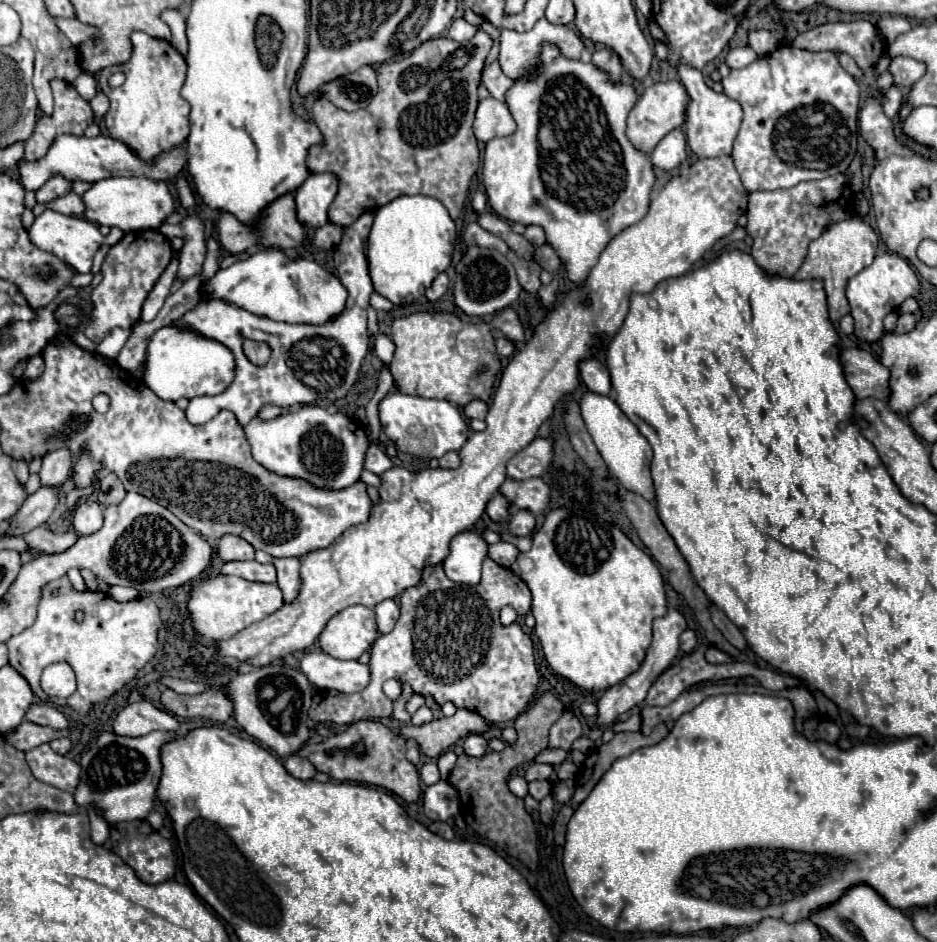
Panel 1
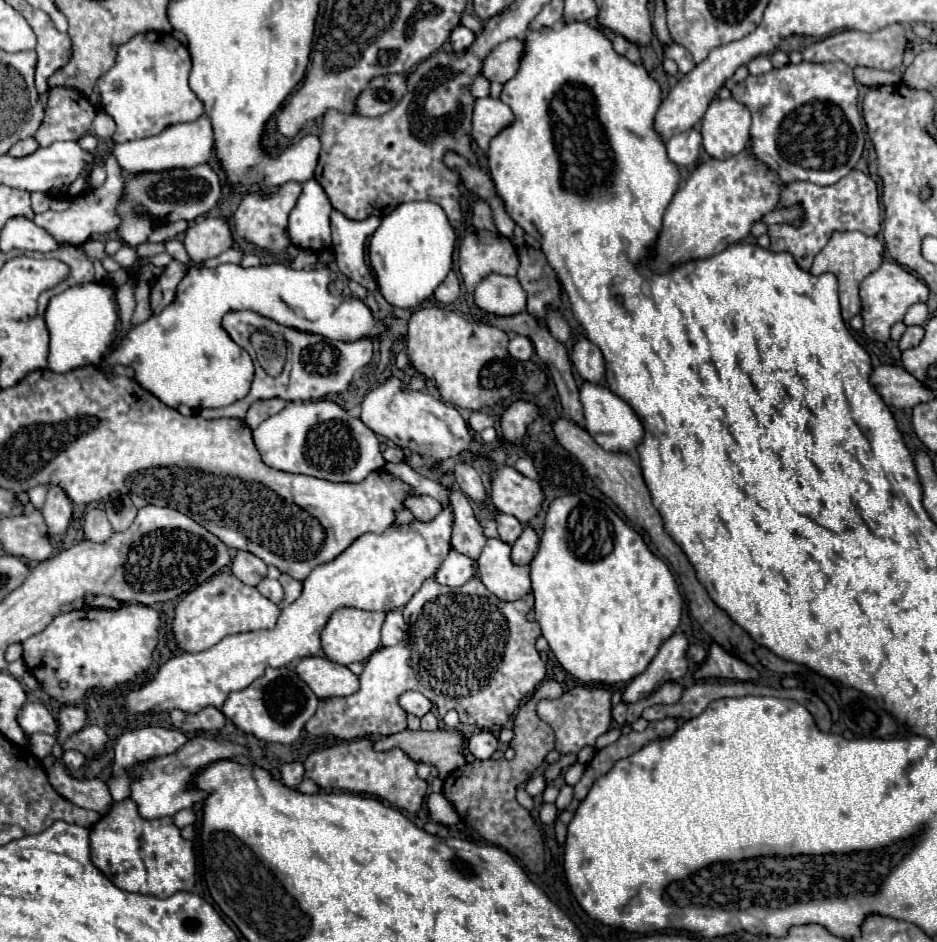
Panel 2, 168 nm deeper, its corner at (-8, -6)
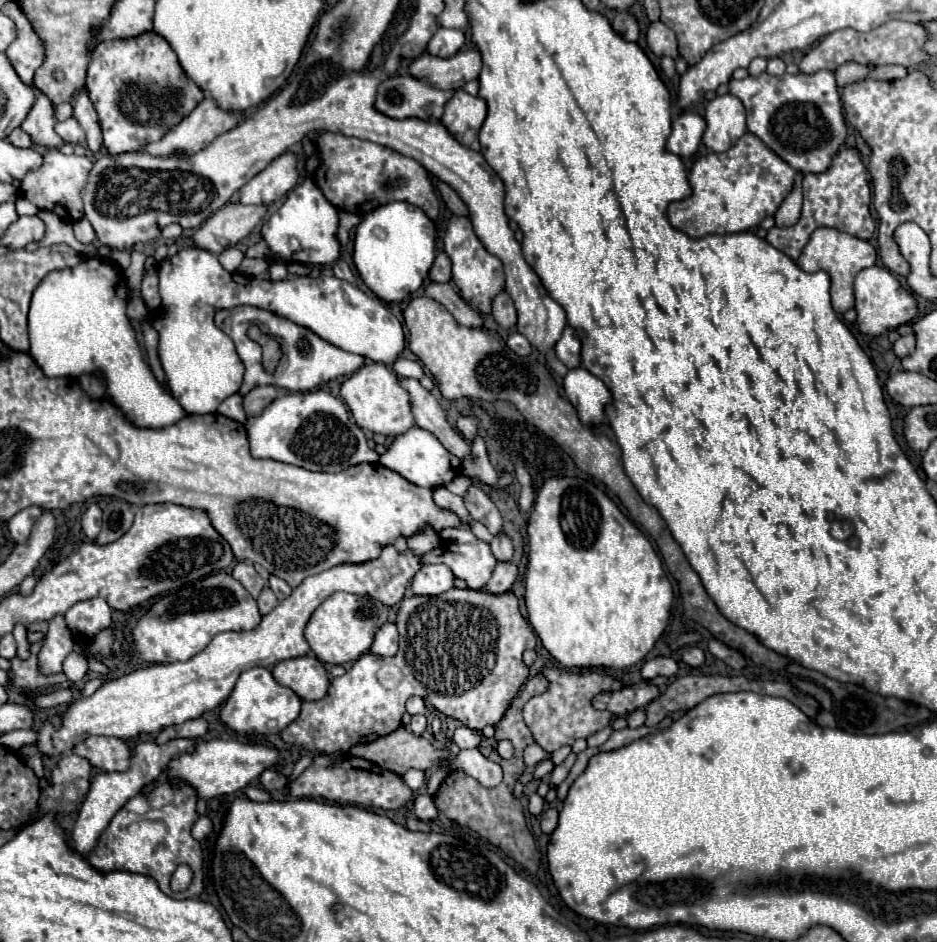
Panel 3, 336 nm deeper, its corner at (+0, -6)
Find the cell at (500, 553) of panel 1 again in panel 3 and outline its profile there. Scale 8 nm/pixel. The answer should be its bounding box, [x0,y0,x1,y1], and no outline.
[423,540,497,590]

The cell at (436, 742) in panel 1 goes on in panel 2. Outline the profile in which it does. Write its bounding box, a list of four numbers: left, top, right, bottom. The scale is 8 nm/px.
[373,730,463,780]

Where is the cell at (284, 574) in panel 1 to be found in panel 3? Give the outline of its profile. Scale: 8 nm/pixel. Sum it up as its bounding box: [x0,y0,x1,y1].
[269,576,291,600]

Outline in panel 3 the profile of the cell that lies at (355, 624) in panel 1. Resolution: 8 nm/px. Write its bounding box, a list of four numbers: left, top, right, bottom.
[305,592,387,664]

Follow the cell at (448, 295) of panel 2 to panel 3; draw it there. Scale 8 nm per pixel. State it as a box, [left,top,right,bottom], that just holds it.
[429,252,451,284]

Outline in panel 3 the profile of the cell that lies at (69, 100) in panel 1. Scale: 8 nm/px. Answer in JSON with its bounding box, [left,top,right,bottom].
[21,94,63,148]

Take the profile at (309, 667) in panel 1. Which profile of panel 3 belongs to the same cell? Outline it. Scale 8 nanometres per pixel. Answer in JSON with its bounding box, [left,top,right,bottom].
[273,656,329,700]

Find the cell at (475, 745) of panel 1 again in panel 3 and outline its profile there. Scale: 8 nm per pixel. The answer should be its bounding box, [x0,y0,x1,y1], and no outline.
[453,726,481,750]

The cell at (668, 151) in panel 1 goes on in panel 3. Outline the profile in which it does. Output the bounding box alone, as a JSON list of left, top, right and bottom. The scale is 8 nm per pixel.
[667,110,705,158]

